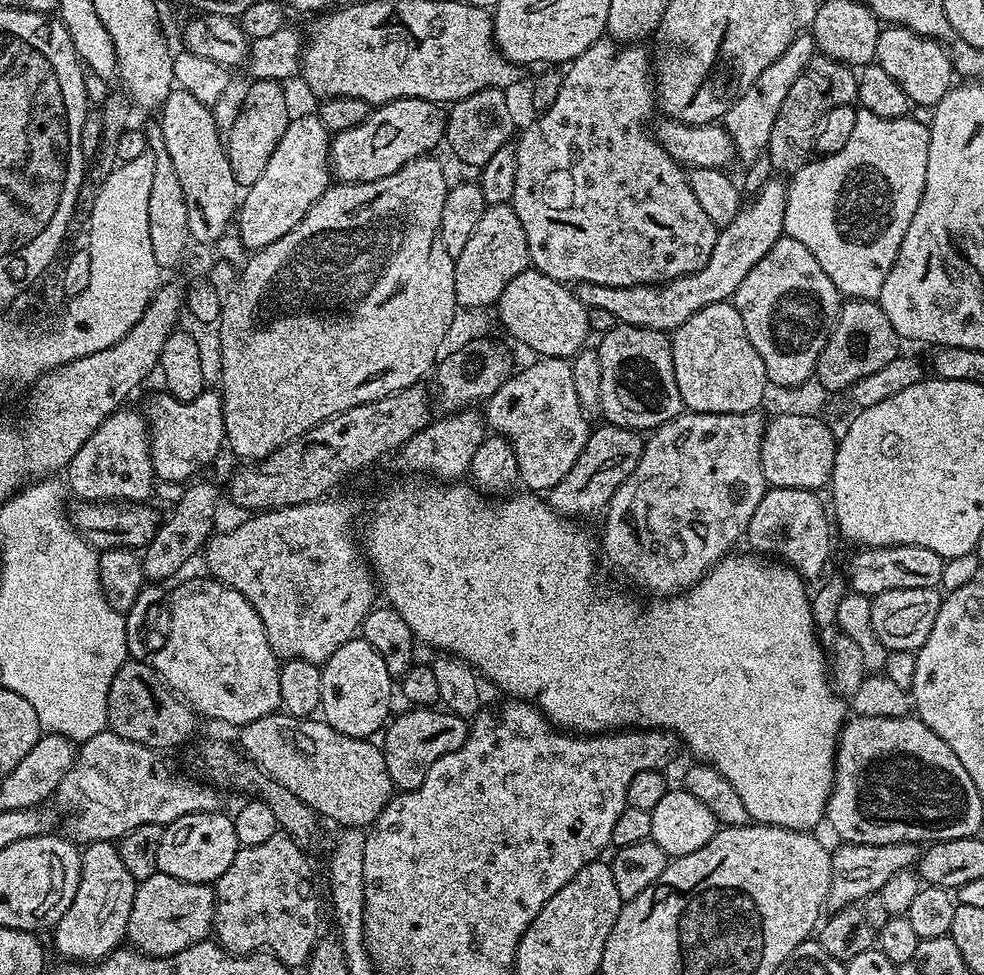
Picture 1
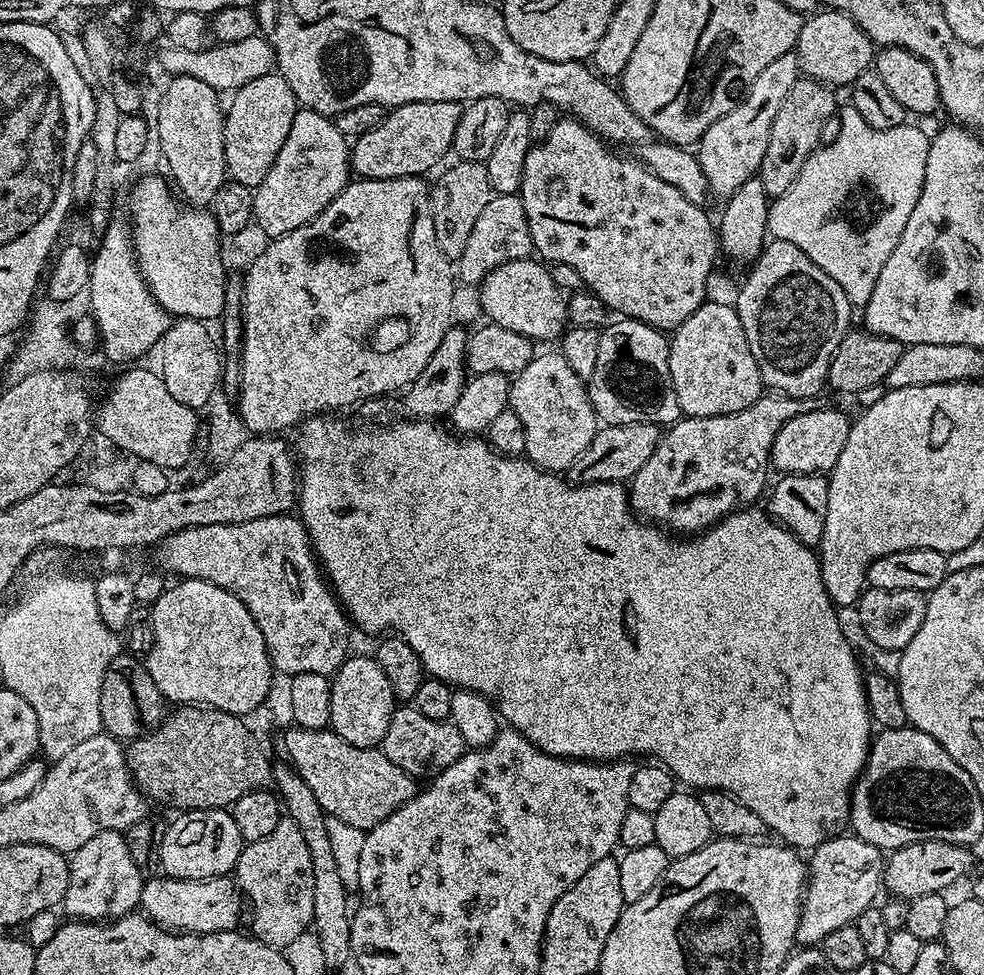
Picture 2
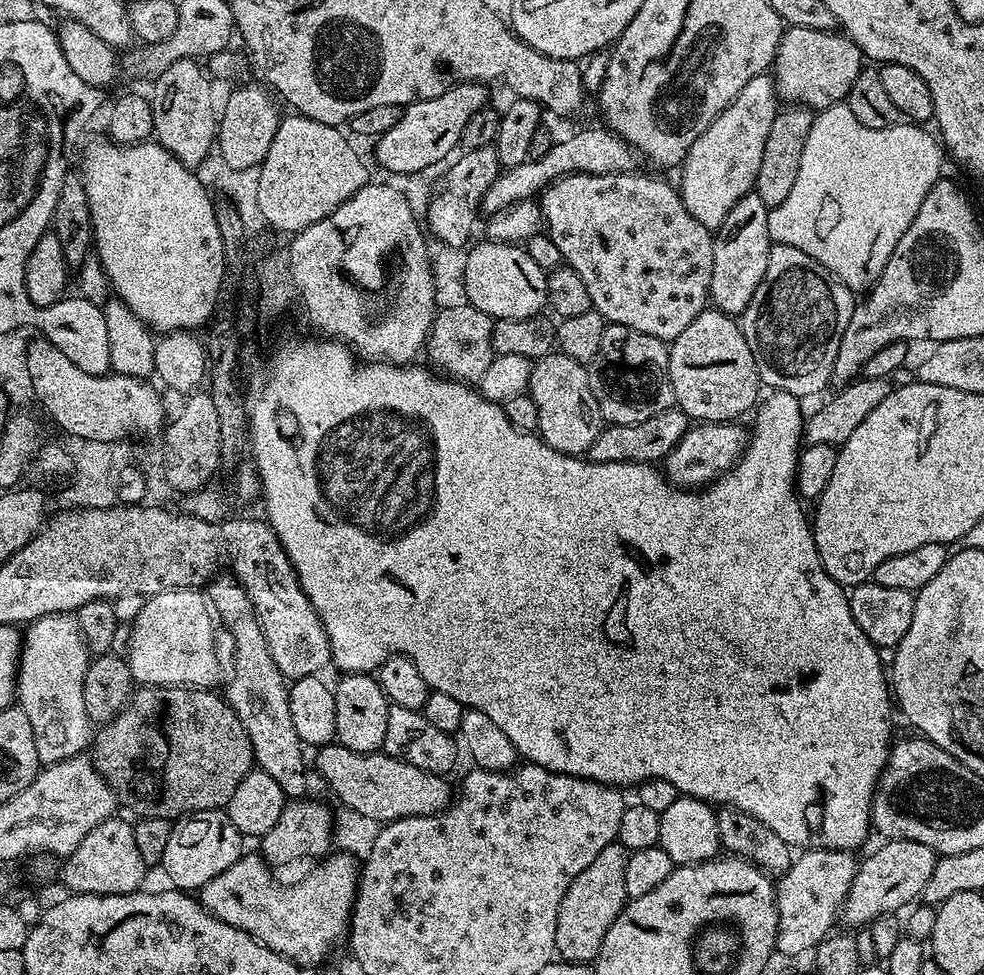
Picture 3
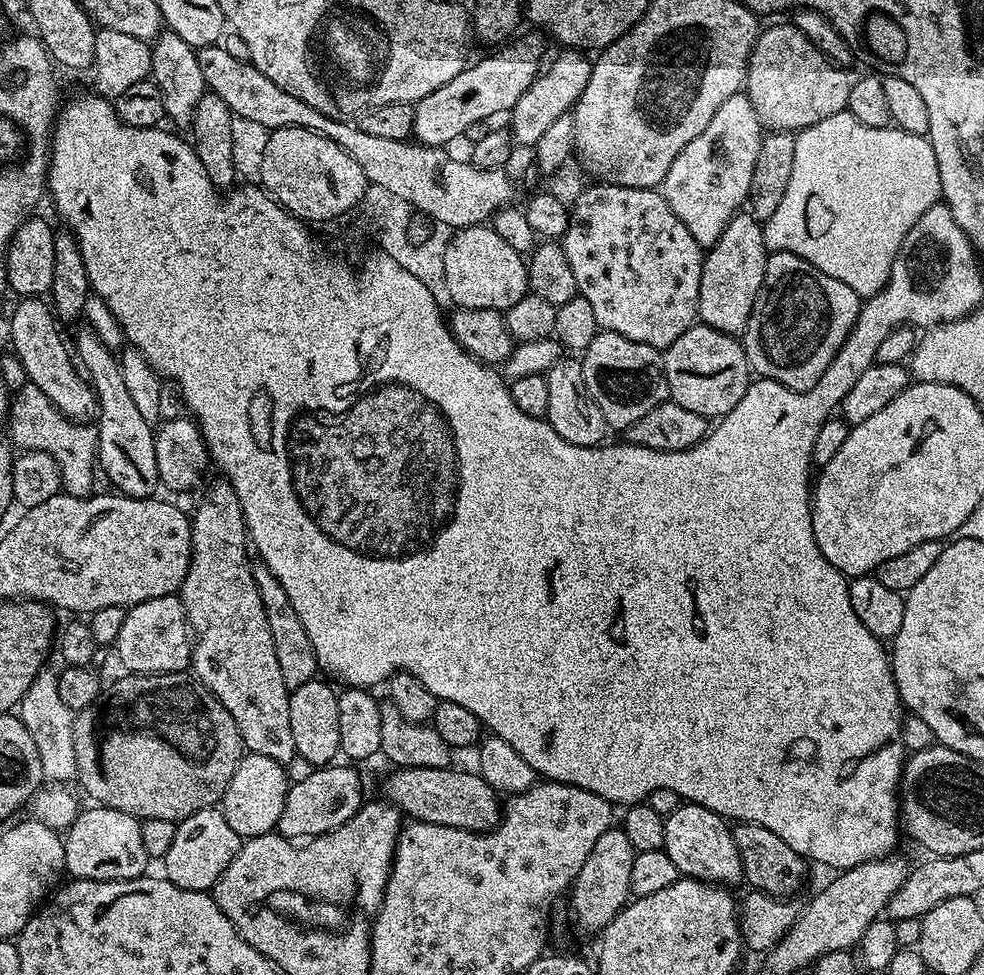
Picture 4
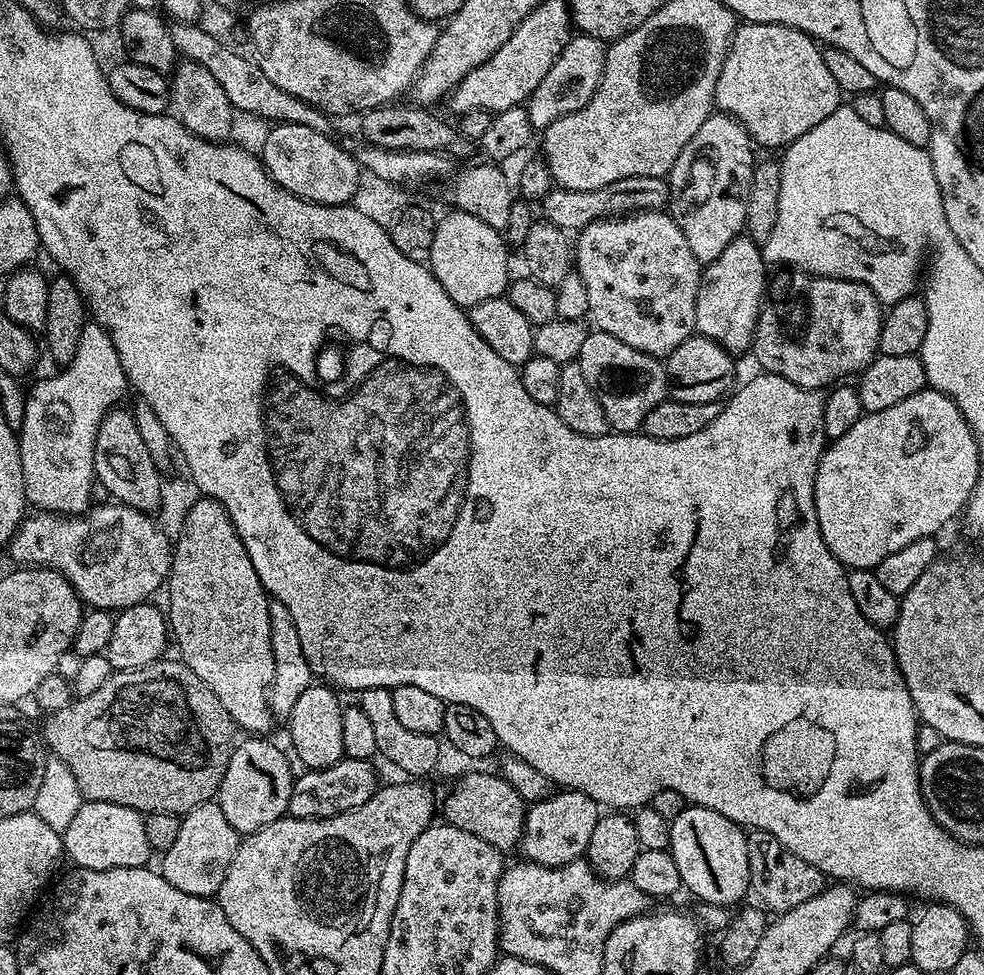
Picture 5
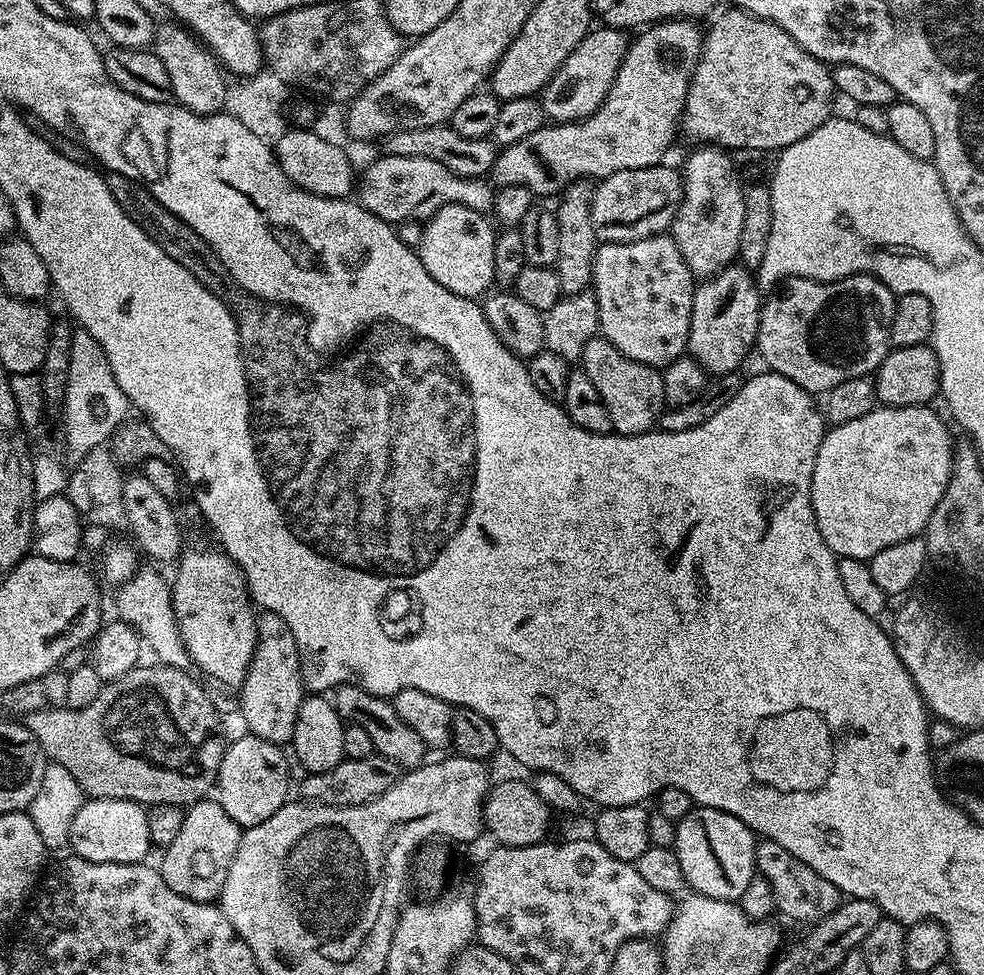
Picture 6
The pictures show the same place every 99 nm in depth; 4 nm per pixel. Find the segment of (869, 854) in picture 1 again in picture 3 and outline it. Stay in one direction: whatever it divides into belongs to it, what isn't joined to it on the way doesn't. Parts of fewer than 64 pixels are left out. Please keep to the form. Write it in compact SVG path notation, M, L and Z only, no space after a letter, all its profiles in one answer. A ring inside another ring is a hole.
M825 848L807 849L793 859L790 870L779 877L776 884L776 949L779 955L796 956L808 953L831 933L831 928L838 920L844 898L852 885L854 874L859 865L852 852L830 851Z

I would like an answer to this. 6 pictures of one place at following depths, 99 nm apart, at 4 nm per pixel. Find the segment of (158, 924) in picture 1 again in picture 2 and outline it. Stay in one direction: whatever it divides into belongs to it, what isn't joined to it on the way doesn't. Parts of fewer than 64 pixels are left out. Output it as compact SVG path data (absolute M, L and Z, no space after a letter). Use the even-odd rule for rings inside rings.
M157 874L153 880L145 879L139 907L143 915L159 924L161 928L178 932L230 932L241 927L240 904L242 908L240 890L231 875L215 876L209 880L179 880L173 876Z

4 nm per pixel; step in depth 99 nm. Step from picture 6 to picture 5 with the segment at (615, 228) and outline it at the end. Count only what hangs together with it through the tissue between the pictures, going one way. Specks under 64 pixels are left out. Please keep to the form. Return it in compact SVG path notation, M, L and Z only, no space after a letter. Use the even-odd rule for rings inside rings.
M663 177L630 178L602 187L596 191L566 191L554 188L541 201L543 217L567 232L574 232L596 219L631 214L635 211L661 209L668 201L668 184Z

